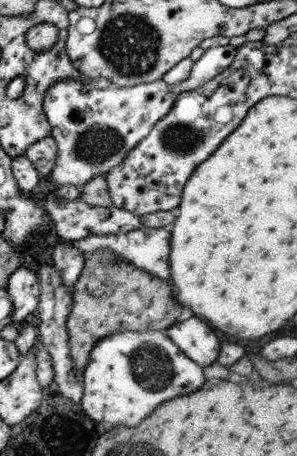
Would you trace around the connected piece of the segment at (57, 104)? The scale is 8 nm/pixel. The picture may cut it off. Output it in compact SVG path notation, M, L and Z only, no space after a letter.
M219 45L211 47L204 52L204 55L192 66L190 75L179 84L168 85L165 81L155 81L154 83L143 83L134 87L118 87L111 85L107 89L98 90L94 87L94 82L64 80L56 82L44 98L44 111L47 120L51 123L51 136L56 140L58 146L58 157L52 168L51 176L57 187L67 185L76 186L79 190L83 188L94 176L103 175L106 172L118 167L123 159L130 153L130 150L149 134L154 124L162 119L173 106L175 99L183 91L190 91L199 88L208 80L215 78L223 72L233 62L237 49L234 46Z

